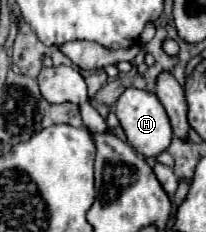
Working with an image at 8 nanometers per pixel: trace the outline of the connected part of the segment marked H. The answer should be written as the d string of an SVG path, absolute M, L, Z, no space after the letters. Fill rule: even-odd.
M126 88L124 94L116 100L114 104L114 112L120 120L120 126L124 128L128 142L146 158L150 156L158 156L160 152L164 152L172 140L172 128L170 128L170 120L168 114L164 110L164 106L160 104L158 96L154 92L146 92L146 90L138 90L138 88Z

